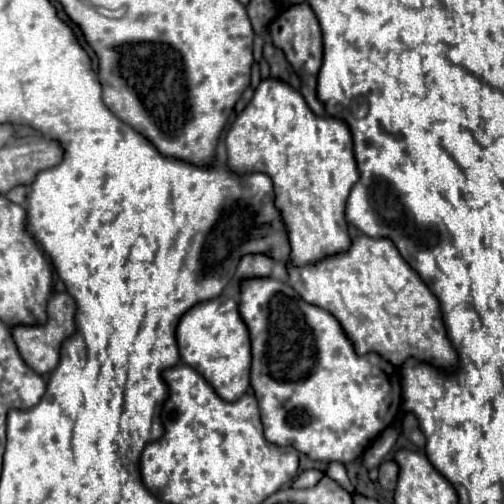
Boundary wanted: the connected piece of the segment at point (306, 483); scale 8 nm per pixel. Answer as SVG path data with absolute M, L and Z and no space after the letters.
M302 471L296 481L292 483L294 489L304 489L304 487L312 487L318 483L318 479L322 477L322 471Z

